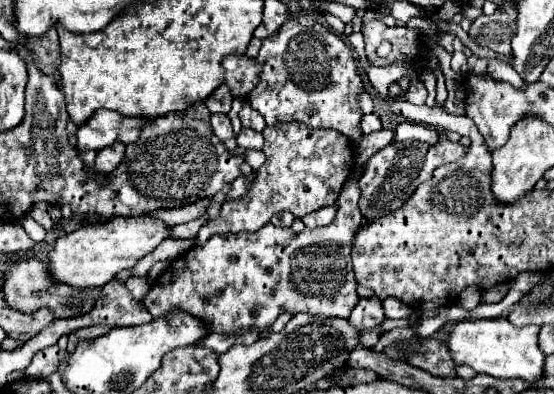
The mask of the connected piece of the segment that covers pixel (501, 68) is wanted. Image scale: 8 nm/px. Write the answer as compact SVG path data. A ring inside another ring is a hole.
M497 57L490 61L488 63L487 74L490 74L497 81L509 83L518 89L522 89L526 84L504 57Z

